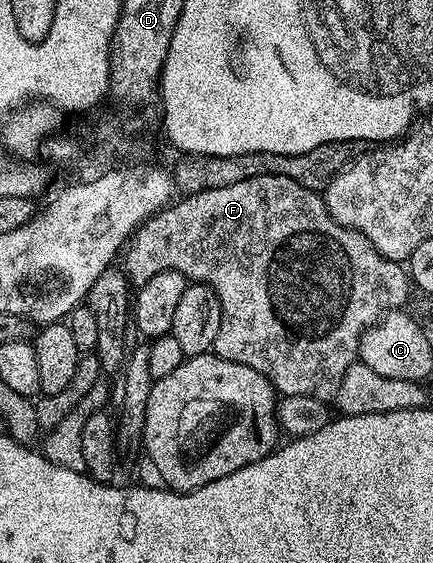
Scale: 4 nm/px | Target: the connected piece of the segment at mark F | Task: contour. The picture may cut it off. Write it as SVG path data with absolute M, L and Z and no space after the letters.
M255 175L251 179L243 179L243 183L231 183L231 187L208 189L182 196L160 209L158 213L146 219L131 234L123 246L123 272L130 286L136 287L147 283L151 275L159 275L163 271L179 271L190 282L204 283L213 290L221 305L221 326L213 341L212 352L217 356L243 363L243 367L251 367L251 371L259 371L270 381L278 394L285 397L313 397L316 401L332 402L343 383L343 375L347 375L347 367L351 367L361 351L361 337L370 325L377 324L387 313L402 308L401 305L409 297L411 278L406 266L400 261L387 259L358 229L348 229L337 222L327 211L325 198L316 189L308 189L295 179L287 179L287 175Z

